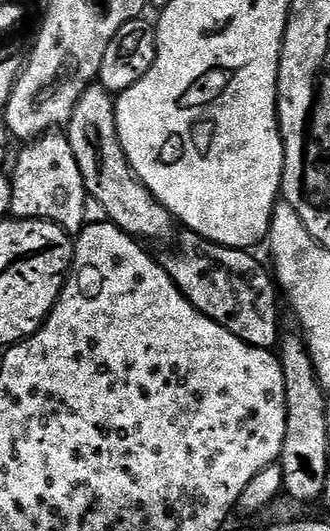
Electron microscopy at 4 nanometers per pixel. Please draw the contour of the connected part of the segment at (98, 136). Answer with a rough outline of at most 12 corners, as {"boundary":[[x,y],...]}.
{"boundary":[[88,86],[67,137],[86,195],[146,243],[174,241],[173,213],[138,180],[114,95]]}

